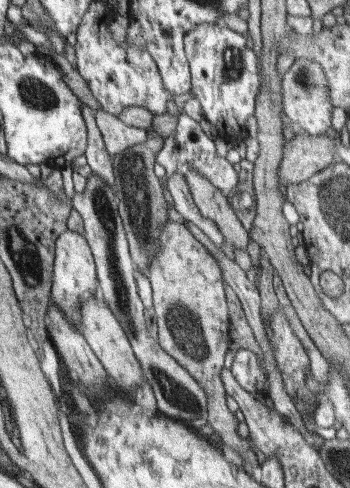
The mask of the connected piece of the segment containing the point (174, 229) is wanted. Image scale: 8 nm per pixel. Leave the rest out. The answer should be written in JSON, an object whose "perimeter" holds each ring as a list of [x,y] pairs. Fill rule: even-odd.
{"perimeter":[[[169,219],[160,228],[160,252],[150,260],[147,272],[160,346],[190,373],[200,388],[204,388],[208,396],[208,415],[205,419],[208,420],[207,425],[212,426],[218,434],[219,446],[232,448],[240,454],[241,466],[252,472],[257,471],[260,462],[252,442],[238,435],[236,428],[239,422],[226,404],[228,391],[224,390],[221,372],[224,354],[230,344],[230,319],[223,276],[216,259],[208,252],[204,242],[195,238],[185,225]]]}

